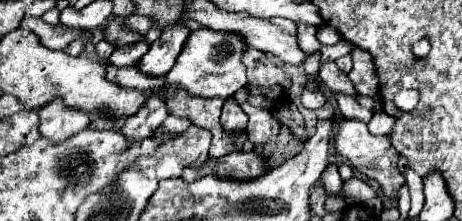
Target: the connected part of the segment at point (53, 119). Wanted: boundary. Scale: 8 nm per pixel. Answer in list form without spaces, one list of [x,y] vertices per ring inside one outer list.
[[[62,100],[50,102],[48,106],[38,110],[40,114],[40,136],[52,142],[64,142],[66,138],[86,130],[90,116],[80,110],[70,110],[62,104]]]

